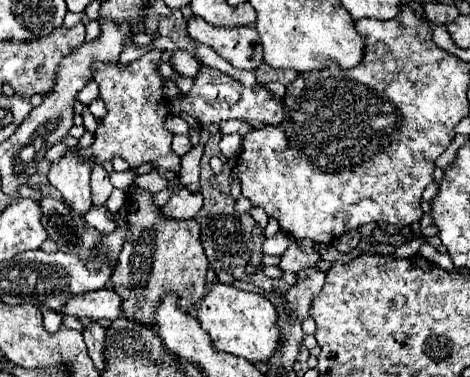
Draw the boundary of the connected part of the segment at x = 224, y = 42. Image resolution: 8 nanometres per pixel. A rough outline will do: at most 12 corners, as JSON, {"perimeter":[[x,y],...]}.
{"perimeter":[[200,16],[188,36],[210,46],[234,68],[262,64],[252,26],[218,28]]}

